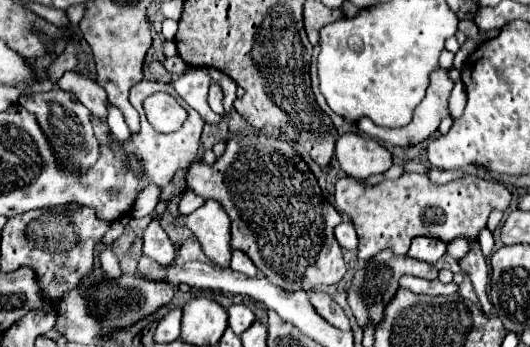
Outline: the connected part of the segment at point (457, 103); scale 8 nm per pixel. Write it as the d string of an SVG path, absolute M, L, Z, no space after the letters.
M458 80L454 84L454 90L452 90L452 96L450 96L450 108L452 108L452 118L460 118L462 116L462 110L466 106L466 90L464 90L464 84Z

